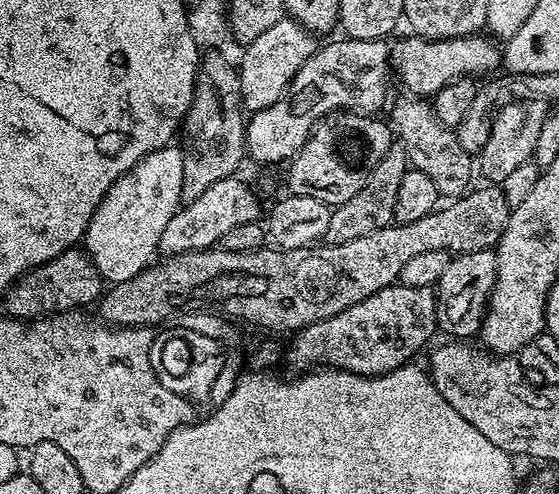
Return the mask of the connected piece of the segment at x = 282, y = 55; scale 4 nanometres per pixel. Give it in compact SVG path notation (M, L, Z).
M283 18L276 22L276 26L264 30L260 38L249 41L245 45L246 53L242 56L242 64L237 65L240 78L240 94L242 95L242 107L247 113L253 114L272 106L280 97L286 95L292 78L308 62L308 58L314 56L314 52L320 47L315 33L309 32L303 24L296 20Z

